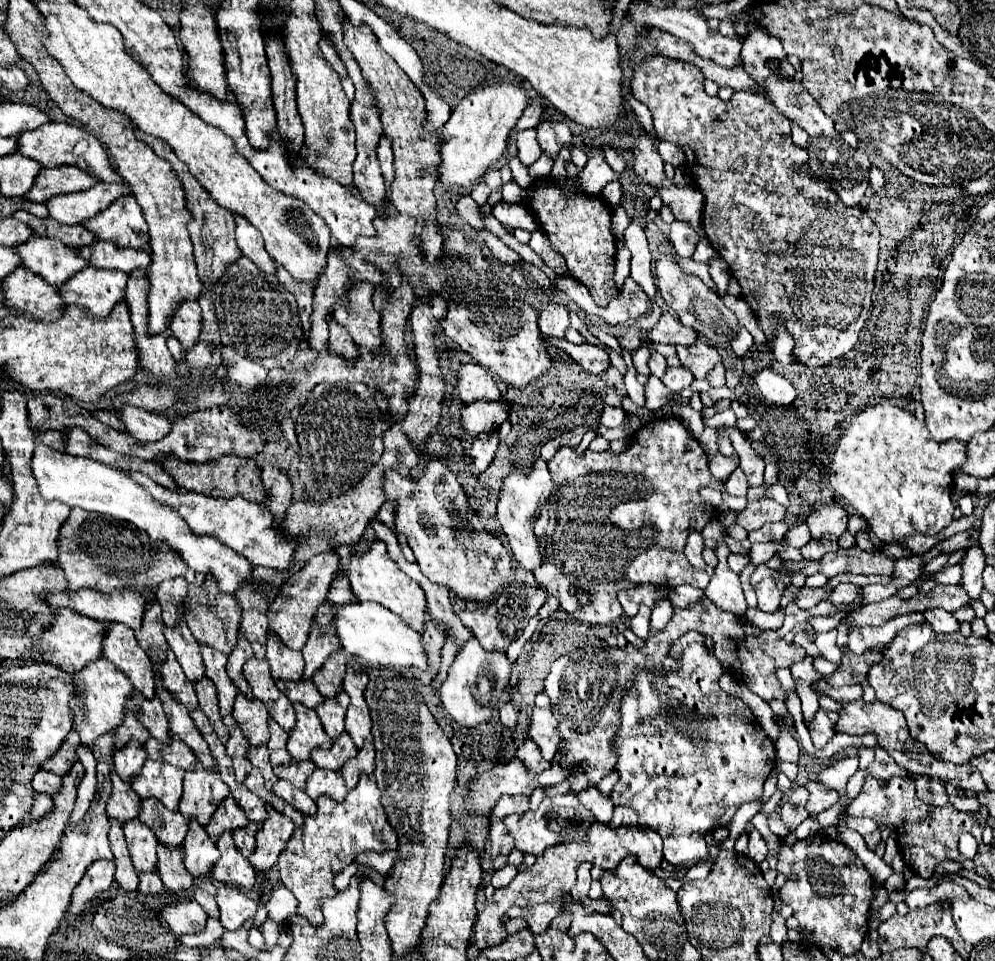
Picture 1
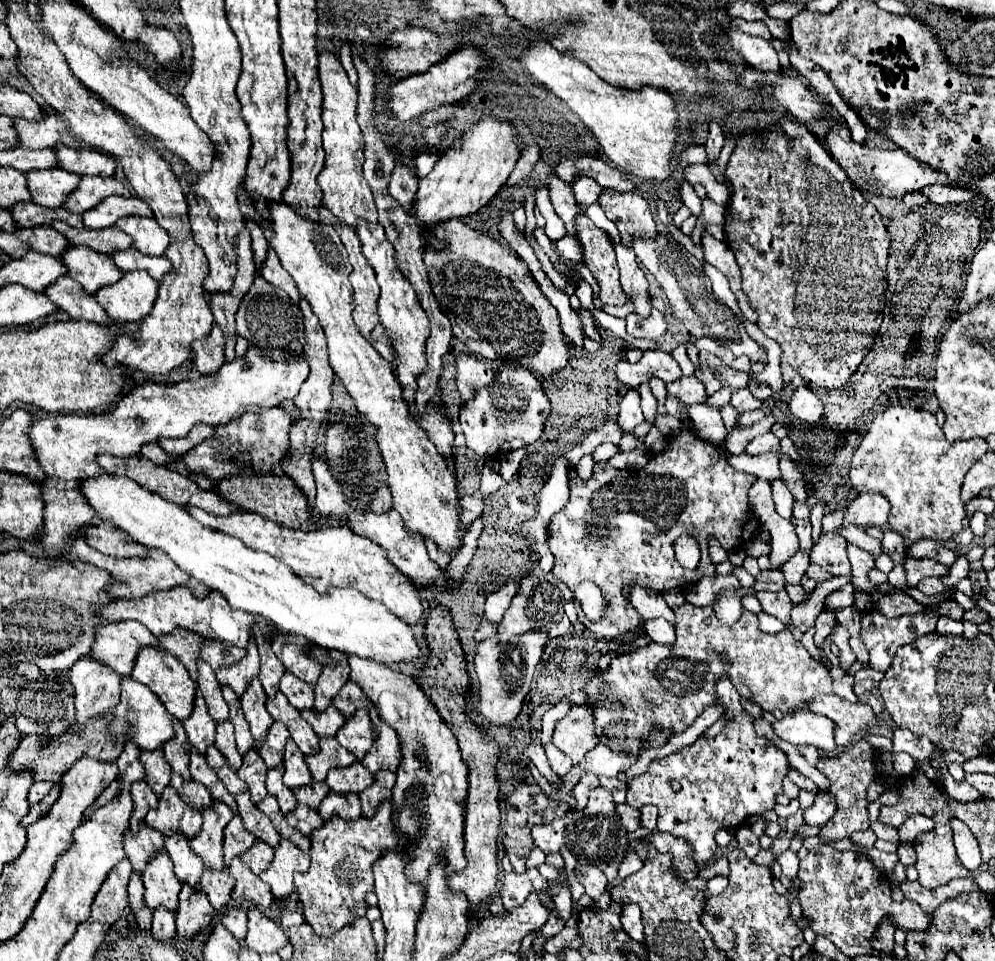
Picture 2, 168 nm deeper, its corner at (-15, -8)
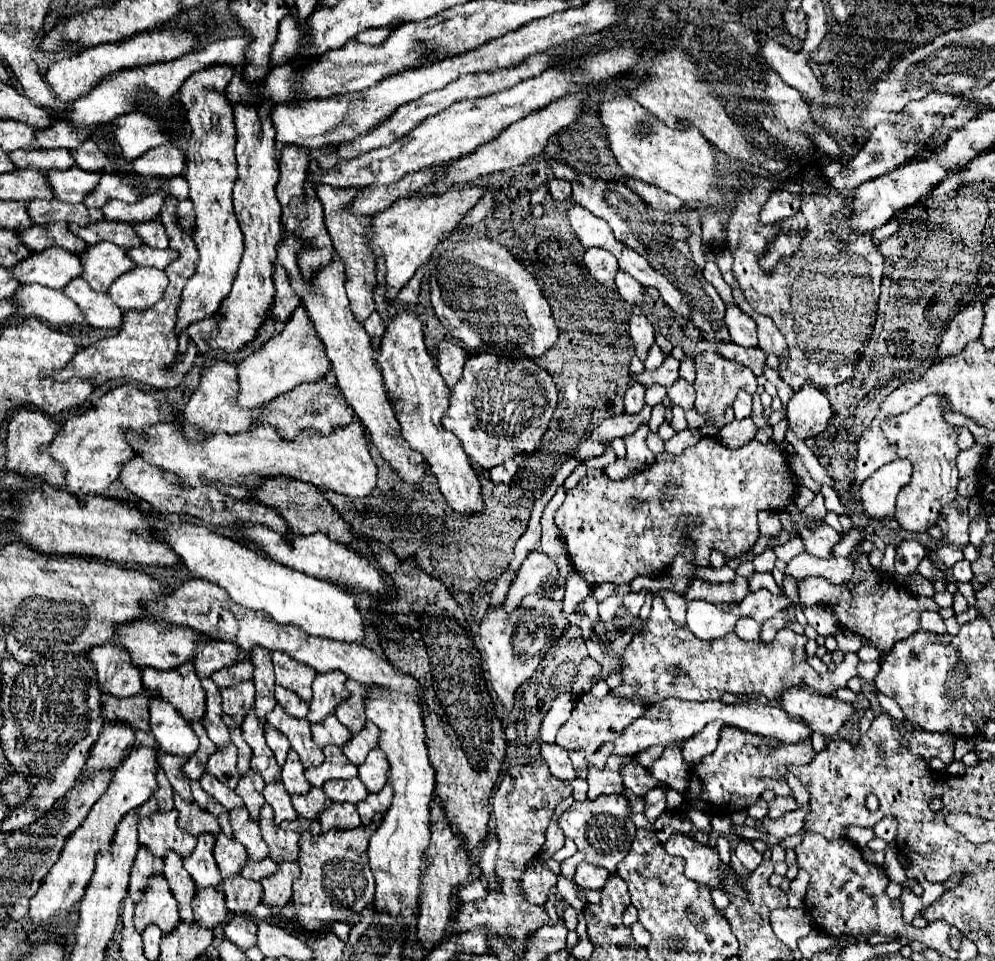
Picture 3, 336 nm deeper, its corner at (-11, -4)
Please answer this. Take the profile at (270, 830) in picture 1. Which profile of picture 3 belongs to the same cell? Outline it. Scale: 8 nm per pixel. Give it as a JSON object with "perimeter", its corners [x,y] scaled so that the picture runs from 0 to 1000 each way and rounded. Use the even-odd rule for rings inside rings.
{"perimeter":[[[281,896],[279,906],[265,913],[261,919],[265,923],[265,940],[273,944],[283,944],[293,935],[293,917],[302,911],[297,896]]]}

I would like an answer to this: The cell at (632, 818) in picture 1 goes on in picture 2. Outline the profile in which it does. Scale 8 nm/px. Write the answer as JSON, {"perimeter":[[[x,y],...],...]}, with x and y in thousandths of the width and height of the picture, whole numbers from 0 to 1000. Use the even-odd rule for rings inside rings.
{"perimeter":[[[649,838],[645,840],[645,861],[651,861],[651,863],[660,862],[661,842],[657,838]]]}

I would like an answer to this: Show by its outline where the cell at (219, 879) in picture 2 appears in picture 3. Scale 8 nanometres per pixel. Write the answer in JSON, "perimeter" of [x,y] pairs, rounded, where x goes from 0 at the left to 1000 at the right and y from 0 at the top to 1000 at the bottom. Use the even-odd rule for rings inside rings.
{"perimeter":[[[215,923],[199,925],[193,935],[193,946],[195,946],[195,958],[205,965],[211,965],[211,967],[225,960],[229,954],[227,935],[225,935],[223,927],[219,927]]]}

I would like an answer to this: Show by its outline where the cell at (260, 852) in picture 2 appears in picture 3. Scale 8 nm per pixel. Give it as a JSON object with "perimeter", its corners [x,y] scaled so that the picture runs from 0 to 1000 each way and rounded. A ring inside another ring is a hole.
{"perimeter":[[[267,892],[267,894],[263,894],[263,896],[253,896],[253,894],[249,894],[247,900],[243,902],[241,911],[245,911],[247,915],[261,917],[261,915],[265,915],[265,913],[277,908],[277,904],[279,904],[279,900],[273,896],[273,892]]]}

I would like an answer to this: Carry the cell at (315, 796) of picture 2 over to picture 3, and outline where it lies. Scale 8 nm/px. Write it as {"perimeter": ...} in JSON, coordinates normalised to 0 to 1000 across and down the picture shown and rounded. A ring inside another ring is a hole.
{"perimeter":[[[314,819],[306,827],[293,827],[293,836],[295,836],[295,842],[302,850],[318,852],[320,846],[326,844],[326,840],[330,840],[334,834],[326,827],[326,823],[322,819]]]}

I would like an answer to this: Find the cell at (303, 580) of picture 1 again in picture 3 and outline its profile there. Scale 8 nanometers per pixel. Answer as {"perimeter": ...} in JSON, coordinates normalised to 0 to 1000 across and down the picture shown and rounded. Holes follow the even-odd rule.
{"perimeter":[[[273,677],[273,690],[277,696],[277,711],[299,721],[308,732],[314,727],[314,709],[318,698],[297,686],[289,684],[285,677]]]}

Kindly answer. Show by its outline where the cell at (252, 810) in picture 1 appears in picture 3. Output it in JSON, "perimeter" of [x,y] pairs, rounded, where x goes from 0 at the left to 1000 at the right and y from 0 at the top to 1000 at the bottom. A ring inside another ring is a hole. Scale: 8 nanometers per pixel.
{"perimeter":[[[245,840],[231,844],[231,856],[233,856],[235,871],[241,877],[245,877],[251,894],[261,896],[269,890],[269,879],[265,877],[265,873],[261,869],[261,858],[257,852],[251,850],[251,846]]]}

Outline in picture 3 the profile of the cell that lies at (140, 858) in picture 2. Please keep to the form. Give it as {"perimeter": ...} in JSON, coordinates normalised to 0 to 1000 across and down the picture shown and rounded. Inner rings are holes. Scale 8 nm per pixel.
{"perimeter":[[[145,879],[139,881],[139,890],[137,890],[137,896],[133,900],[133,908],[131,908],[131,933],[135,940],[141,938],[141,931],[149,919],[149,915],[155,911],[155,908],[163,908],[165,904],[165,896],[159,894],[157,890],[153,890],[153,886]]]}

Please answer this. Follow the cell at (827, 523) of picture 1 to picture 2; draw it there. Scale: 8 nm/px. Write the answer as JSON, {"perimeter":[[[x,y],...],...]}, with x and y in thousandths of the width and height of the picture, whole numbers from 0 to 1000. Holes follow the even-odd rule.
{"perimeter":[[[868,513],[862,515],[862,519],[854,525],[850,540],[848,540],[848,548],[852,546],[866,546],[866,548],[888,548],[892,544],[892,519],[888,519],[888,515],[884,513]]]}

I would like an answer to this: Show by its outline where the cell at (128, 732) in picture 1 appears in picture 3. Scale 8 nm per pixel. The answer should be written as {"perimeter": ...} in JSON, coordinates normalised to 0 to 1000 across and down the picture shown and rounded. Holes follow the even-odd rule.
{"perimeter":[[[159,800],[157,813],[159,813],[159,819],[155,823],[155,831],[159,834],[159,844],[169,844],[175,838],[175,834],[173,834],[173,817],[171,817],[171,813],[169,813],[169,809],[167,809],[167,804],[163,800]]]}

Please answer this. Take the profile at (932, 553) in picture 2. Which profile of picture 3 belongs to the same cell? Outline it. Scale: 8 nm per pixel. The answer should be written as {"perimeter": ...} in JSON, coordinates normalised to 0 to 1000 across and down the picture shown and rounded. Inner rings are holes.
{"perimeter":[[[909,563],[901,571],[901,596],[915,598],[923,592],[925,582],[931,580],[931,569],[925,563]]]}

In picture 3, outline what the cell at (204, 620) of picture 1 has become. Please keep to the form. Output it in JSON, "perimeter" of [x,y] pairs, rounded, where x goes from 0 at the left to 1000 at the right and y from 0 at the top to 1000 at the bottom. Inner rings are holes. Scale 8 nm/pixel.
{"perimeter":[[[253,707],[239,709],[231,715],[221,717],[221,723],[223,723],[225,742],[233,744],[237,752],[243,752],[247,740],[253,738],[255,732],[255,709]]]}

